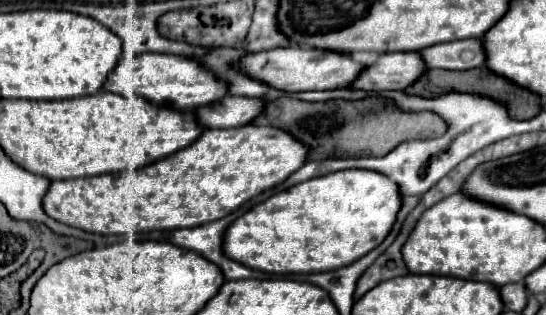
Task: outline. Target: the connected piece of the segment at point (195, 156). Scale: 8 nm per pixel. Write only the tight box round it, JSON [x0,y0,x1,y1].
[44,127,308,235]

